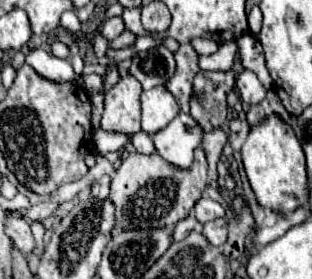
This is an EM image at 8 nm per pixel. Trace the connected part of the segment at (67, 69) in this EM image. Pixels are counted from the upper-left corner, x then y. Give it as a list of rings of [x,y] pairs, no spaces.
[[[43,48],[31,50],[27,54],[27,64],[33,66],[43,78],[53,80],[53,82],[73,82],[73,80],[77,80],[69,60],[61,60],[53,54],[45,52]]]

